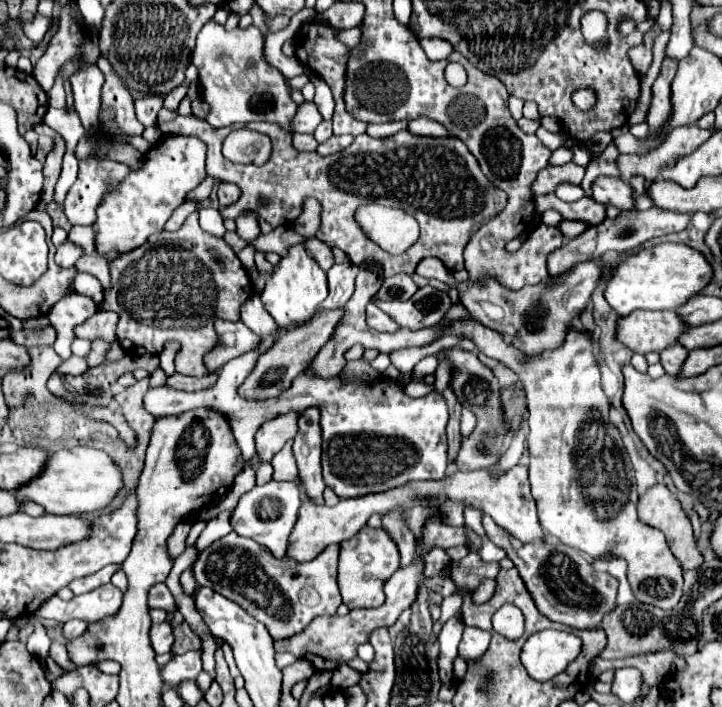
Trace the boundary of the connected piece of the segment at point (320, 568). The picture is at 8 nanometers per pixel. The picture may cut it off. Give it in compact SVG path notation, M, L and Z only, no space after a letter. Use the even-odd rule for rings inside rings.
M229 533L201 551L193 563L193 573L197 585L211 587L235 601L249 615L261 621L273 639L283 639L303 631L319 615L335 615L341 605L339 587L335 587L337 557L339 545L335 543L323 549L315 561L299 563L289 557L277 559L257 541Z

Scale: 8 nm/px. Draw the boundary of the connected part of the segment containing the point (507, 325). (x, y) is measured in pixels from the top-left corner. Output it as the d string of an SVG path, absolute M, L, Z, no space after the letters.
M425 257L423 261L419 261L415 273L427 279L435 277L447 285L455 285L459 289L461 301L479 323L493 331L499 331L501 335L511 337L511 345L515 349L519 349L527 357L533 357L547 349L559 349L559 345L565 343L565 333L575 325L575 319L579 319L581 313L587 309L591 291L595 289L601 277L601 263L577 263L569 273L563 273L561 277L553 277L539 285L533 285L531 289L519 291L507 291L495 279L483 279L479 283L465 281L457 285L453 281L453 275L435 257Z

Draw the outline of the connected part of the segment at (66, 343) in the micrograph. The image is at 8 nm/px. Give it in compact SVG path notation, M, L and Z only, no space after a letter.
M69 293L59 303L55 303L47 313L47 319L57 329L57 341L53 349L63 361L67 361L73 355L71 353L71 341L75 337L73 327L87 321L95 311L97 311L97 305L91 297Z

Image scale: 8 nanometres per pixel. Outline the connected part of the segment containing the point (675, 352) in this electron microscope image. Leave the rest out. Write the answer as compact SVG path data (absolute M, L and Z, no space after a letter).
M671 345L669 349L663 349L661 351L661 365L663 369L669 373L669 375L679 375L679 369L681 365L685 363L685 357L689 355L689 351L681 345Z

